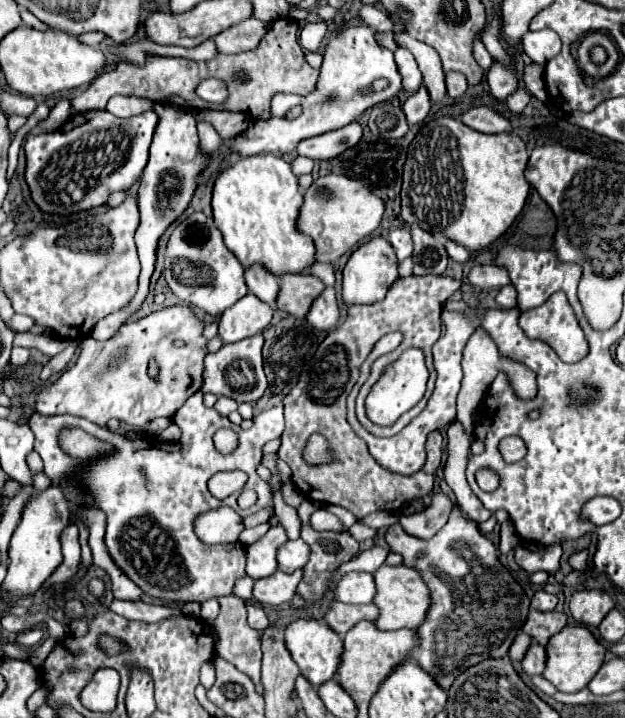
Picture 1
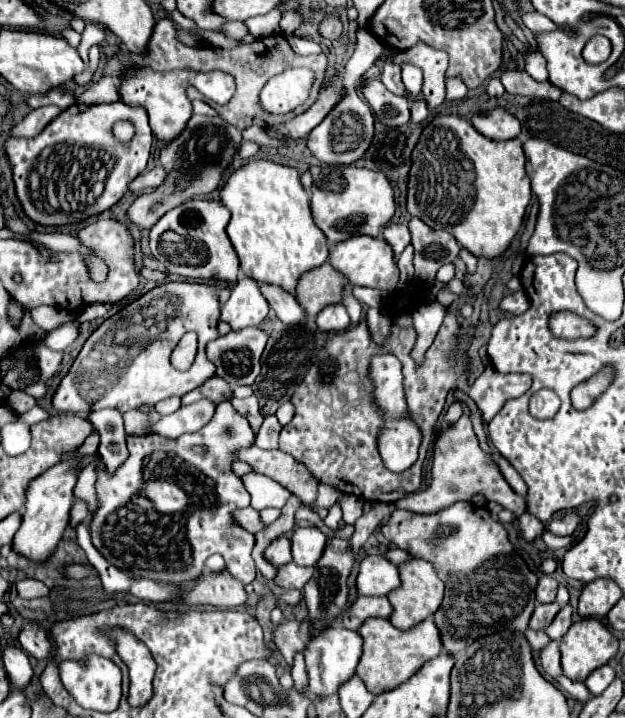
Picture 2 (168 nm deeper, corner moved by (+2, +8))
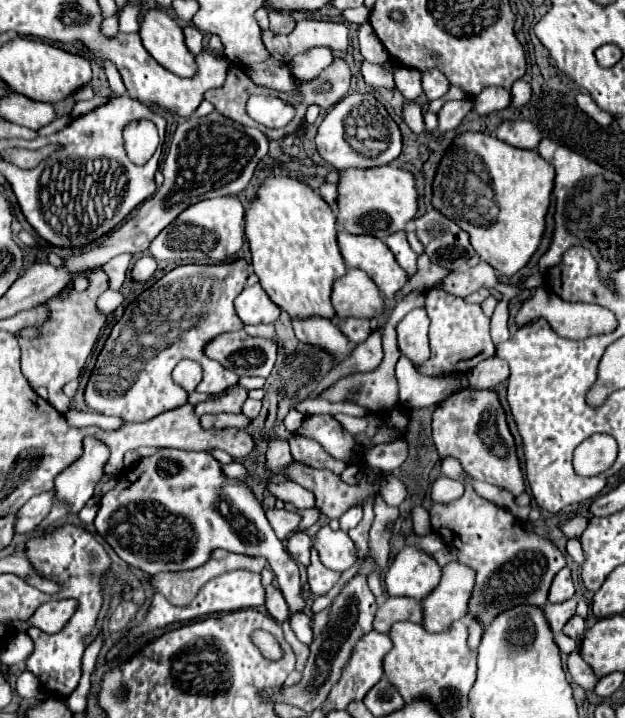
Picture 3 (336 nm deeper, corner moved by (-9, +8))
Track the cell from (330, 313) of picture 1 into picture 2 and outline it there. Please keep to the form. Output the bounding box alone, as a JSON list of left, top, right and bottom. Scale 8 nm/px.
[317,304,351,332]

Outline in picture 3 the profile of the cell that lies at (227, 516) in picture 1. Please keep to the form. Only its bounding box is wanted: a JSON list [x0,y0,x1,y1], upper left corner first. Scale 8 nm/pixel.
[266,508,302,540]

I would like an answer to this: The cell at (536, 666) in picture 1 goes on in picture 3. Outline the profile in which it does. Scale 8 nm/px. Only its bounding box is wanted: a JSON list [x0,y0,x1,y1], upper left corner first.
[568,652,598,690]

